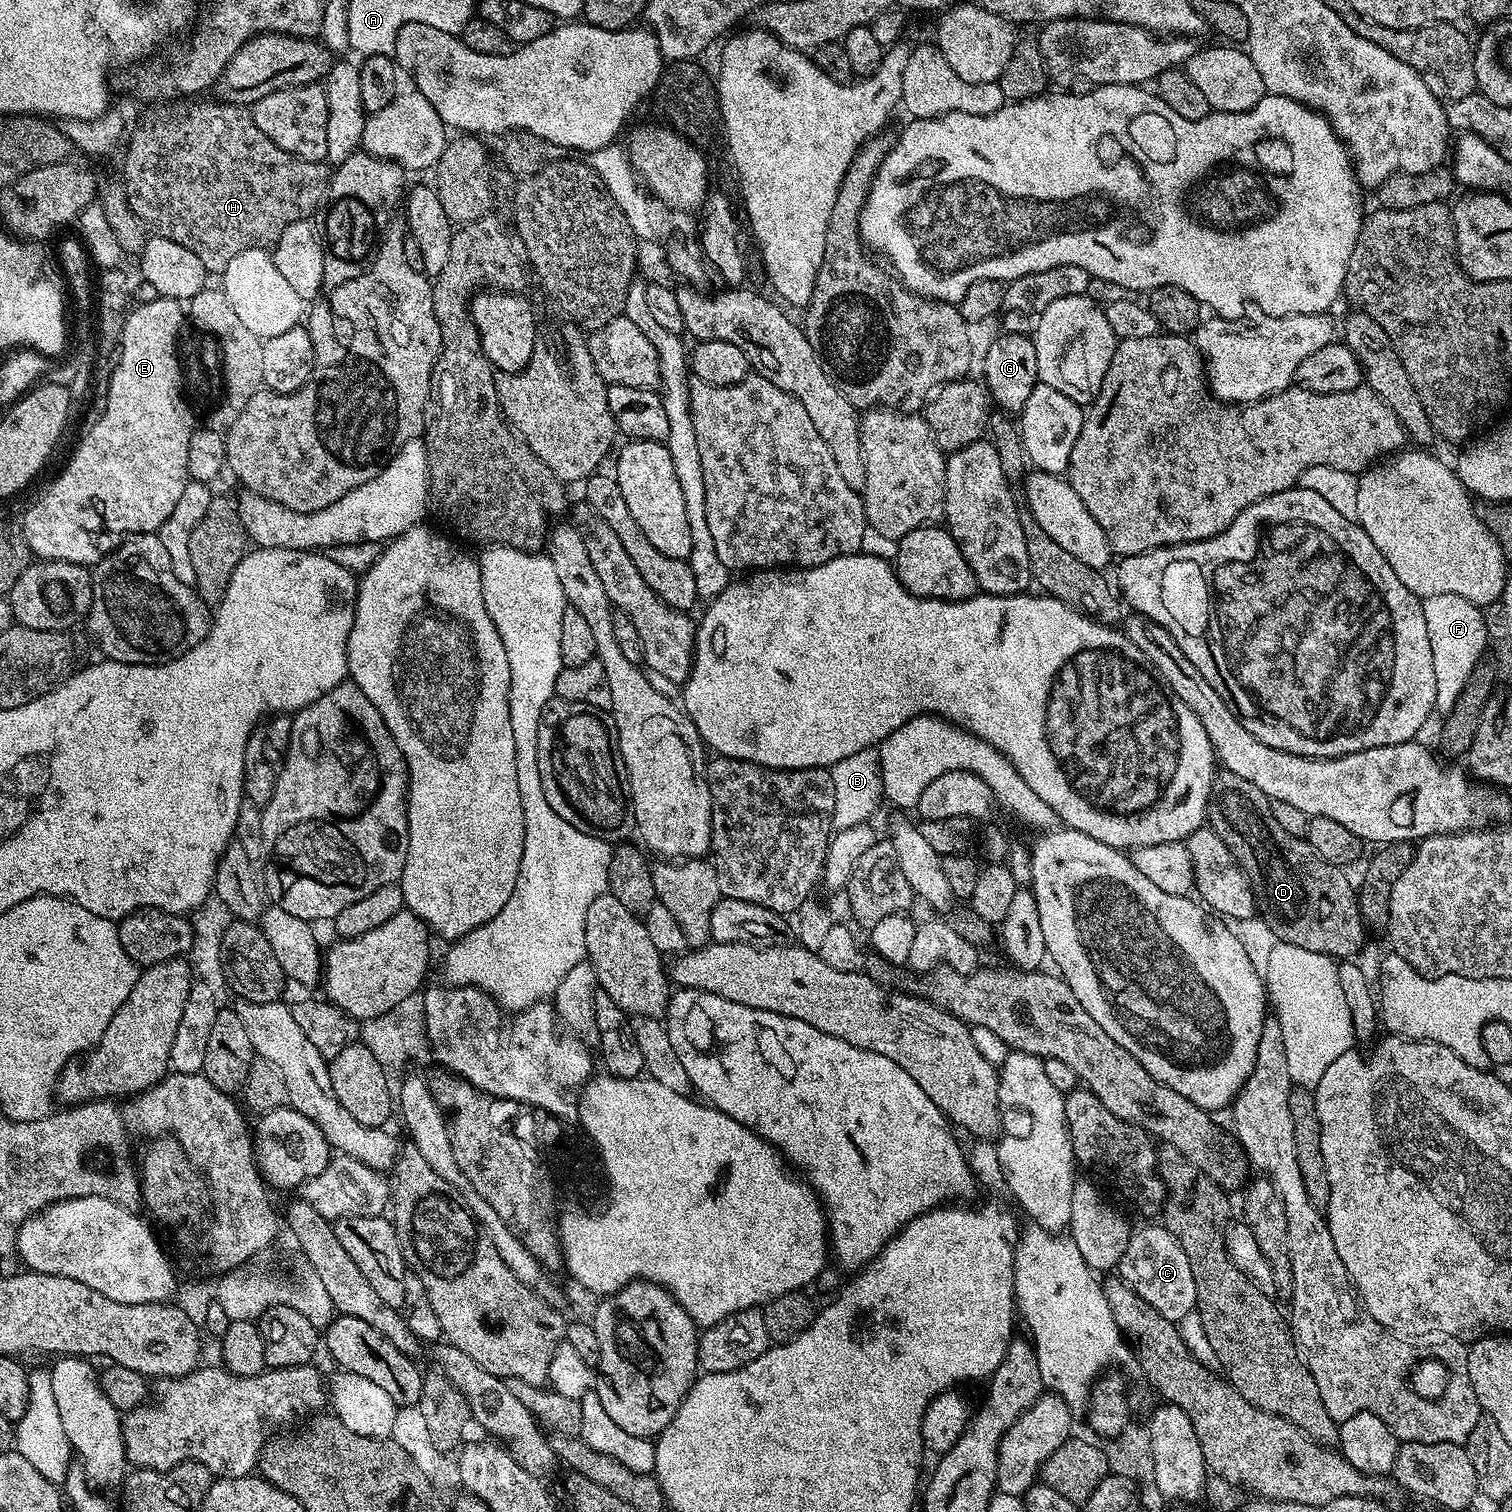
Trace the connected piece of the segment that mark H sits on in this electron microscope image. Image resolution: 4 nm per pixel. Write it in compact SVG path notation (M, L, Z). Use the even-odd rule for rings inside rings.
M192 98L187 102L168 102L163 106L152 106L144 116L144 121L137 126L127 137L128 149L124 152L124 193L130 202L130 210L139 218L141 224L147 226L155 235L170 238L170 242L178 242L178 246L186 246L186 250L192 251L200 261L202 266L210 274L223 273L225 266L238 254L242 254L251 248L271 249L276 240L290 226L290 222L307 220L313 215L312 211L316 207L319 209L325 203L328 195L328 181L330 179L330 168L327 163L318 160L303 160L286 150L282 146L274 146L258 126L254 126L254 118L251 111L242 104L226 104L219 98L204 100L208 98Z

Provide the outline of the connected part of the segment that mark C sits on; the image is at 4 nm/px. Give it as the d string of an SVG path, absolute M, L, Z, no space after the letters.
M1148 1222L1145 1228L1131 1233L1126 1242L1126 1250L1118 1265L1118 1275L1125 1280L1138 1294L1138 1298L1146 1298L1162 1318L1179 1322L1193 1315L1196 1306L1196 1291L1194 1290L1194 1274L1190 1274L1190 1261L1182 1246L1165 1228L1163 1223Z

